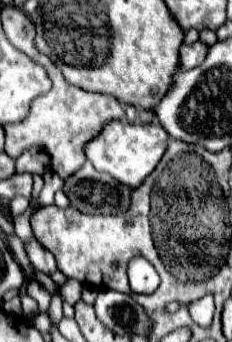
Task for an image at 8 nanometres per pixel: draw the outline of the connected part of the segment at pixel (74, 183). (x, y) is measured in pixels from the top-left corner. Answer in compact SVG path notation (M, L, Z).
M86 162L78 172L74 172L72 176L68 176L64 180L64 194L68 196L70 204L76 206L80 212L84 214L122 214L122 210L130 208L132 202L132 188L128 188L126 184L120 184L118 180L114 180L112 176L104 174L104 172L96 172L96 168Z

